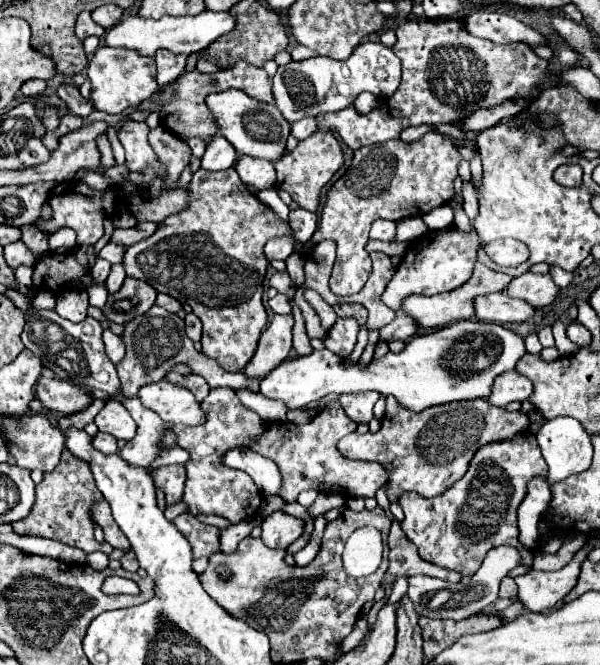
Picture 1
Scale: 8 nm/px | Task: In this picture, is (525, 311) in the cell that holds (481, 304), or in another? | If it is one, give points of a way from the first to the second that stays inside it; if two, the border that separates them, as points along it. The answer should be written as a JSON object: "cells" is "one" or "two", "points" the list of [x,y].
{"cells":"one","points":[[503,308]]}

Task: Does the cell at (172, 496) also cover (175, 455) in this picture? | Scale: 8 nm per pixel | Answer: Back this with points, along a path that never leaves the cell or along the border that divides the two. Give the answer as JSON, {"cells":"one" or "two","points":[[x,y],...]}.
{"cells":"two","points":[[152,469],[160,468],[161,466],[166,465],[177,465],[180,463],[186,463]]}

